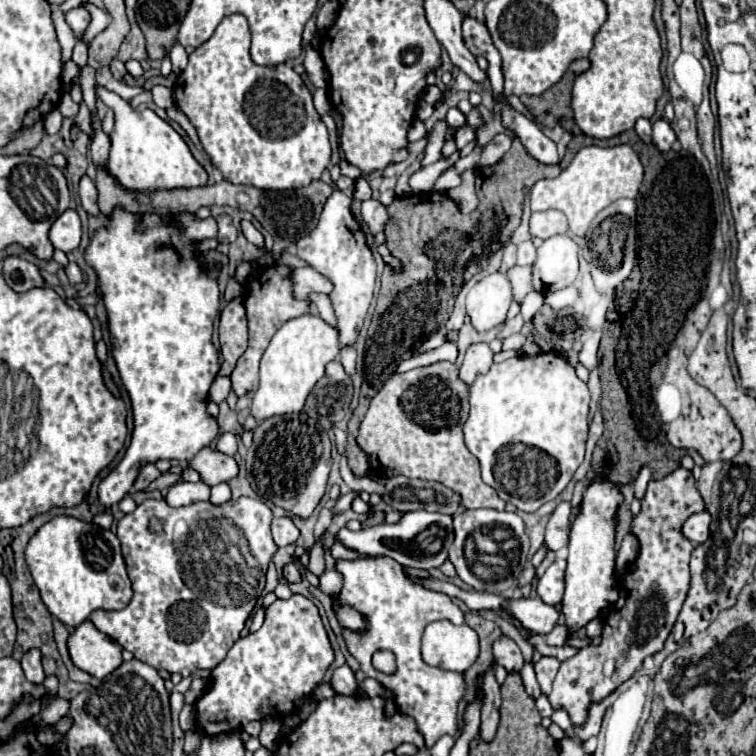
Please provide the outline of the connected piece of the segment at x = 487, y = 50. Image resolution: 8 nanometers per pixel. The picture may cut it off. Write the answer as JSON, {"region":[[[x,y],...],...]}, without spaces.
{"region":[[[463,17],[463,41],[475,57],[483,55],[489,61],[489,79],[493,85],[493,95],[497,99],[503,91],[503,73],[501,73],[499,51],[491,41],[487,25],[479,23],[475,17]]]}

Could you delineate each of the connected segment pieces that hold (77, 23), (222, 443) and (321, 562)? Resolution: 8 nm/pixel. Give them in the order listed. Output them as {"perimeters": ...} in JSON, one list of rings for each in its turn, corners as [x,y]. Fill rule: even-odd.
{"perimeters":[[[[81,5],[81,7],[75,7],[71,11],[65,13],[65,19],[69,23],[69,27],[75,31],[75,37],[79,39],[79,35],[85,31],[85,27],[89,25],[89,11]]],[[[223,433],[223,435],[219,437],[217,449],[219,449],[221,453],[225,453],[225,455],[235,455],[235,453],[237,453],[237,439],[235,439],[235,435]]],[[[315,541],[315,545],[309,549],[309,565],[307,569],[313,573],[313,575],[323,575],[325,571],[325,545],[323,541]]]]}

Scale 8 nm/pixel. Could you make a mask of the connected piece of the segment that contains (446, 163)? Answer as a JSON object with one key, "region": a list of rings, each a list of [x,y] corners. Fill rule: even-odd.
{"region":[[[455,151],[455,153],[453,153],[451,157],[447,157],[447,159],[443,157],[441,161],[433,163],[433,165],[421,167],[417,173],[411,175],[411,181],[409,181],[411,189],[413,189],[415,193],[429,193],[429,191],[435,187],[435,181],[439,179],[439,175],[441,175],[447,167],[451,167],[457,159],[459,159],[459,151]]]}

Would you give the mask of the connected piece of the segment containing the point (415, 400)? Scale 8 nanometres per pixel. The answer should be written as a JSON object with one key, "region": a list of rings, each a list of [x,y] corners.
{"region":[[[439,361],[427,367],[417,367],[407,373],[395,373],[387,379],[387,383],[379,389],[379,393],[371,399],[367,415],[361,421],[357,445],[367,453],[369,465],[379,477],[419,477],[429,481],[439,481],[445,487],[461,493],[463,507],[467,509],[483,509],[491,507],[497,511],[505,509],[505,501],[499,499],[495,489],[483,483],[479,473],[479,461],[469,453],[463,443],[463,425],[469,415],[469,389],[459,379],[459,369],[455,363]]]}

